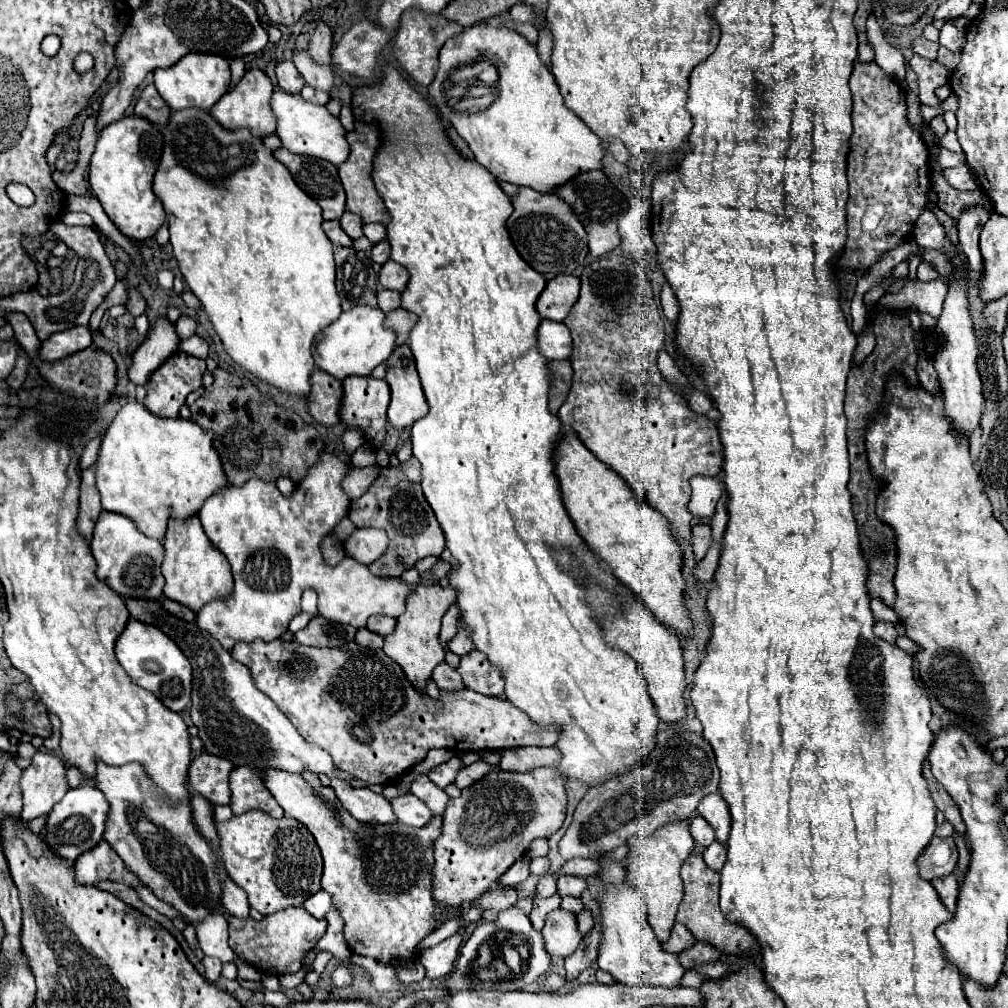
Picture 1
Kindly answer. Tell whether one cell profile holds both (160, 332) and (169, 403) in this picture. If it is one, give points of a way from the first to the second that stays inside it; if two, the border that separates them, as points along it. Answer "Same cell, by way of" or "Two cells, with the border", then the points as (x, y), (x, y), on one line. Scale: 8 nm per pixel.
Two cells, with the border (144, 386), (153, 375), (153, 372), (171, 354), (175, 354), (178, 351)

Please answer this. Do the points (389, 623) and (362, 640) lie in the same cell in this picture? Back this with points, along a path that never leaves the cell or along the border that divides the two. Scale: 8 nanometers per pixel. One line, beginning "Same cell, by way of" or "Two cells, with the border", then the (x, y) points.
Two cells, with the border (366, 627), (371, 632), (375, 632), (375, 634), (379, 634), (379, 636), (384, 637)

